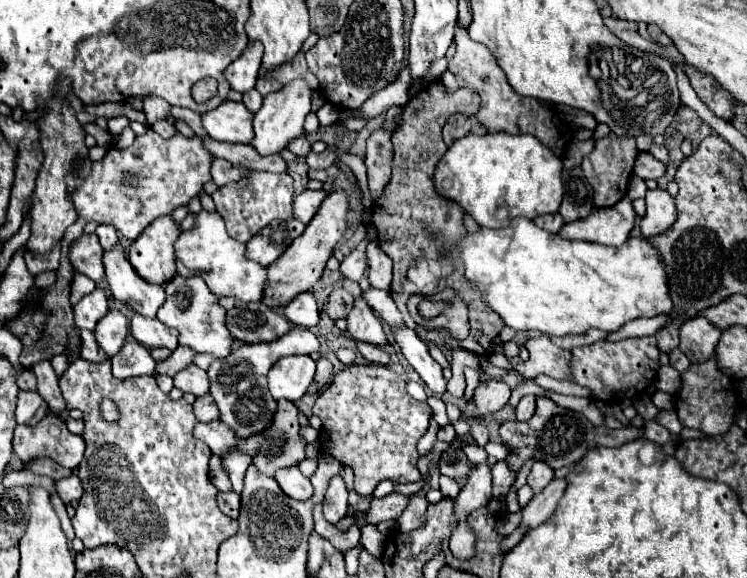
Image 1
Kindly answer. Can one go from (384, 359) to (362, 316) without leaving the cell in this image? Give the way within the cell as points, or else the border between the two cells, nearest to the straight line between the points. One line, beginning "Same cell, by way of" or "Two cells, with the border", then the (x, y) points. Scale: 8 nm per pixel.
Two cells, with the border (358, 342), (366, 342), (371, 343), (372, 345), (381, 346)

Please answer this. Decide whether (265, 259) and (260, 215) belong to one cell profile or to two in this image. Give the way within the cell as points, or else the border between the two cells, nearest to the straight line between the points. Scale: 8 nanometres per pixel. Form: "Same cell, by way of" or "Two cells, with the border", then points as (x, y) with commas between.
Two cells, with the border (245, 244), (248, 244), (248, 241), (253, 239), (254, 235), (262, 232), (268, 223), (275, 220), (289, 221), (293, 218)

